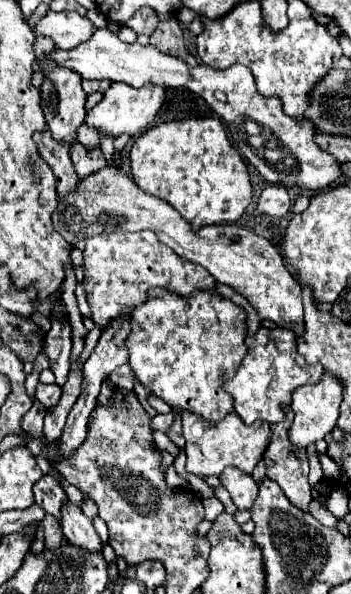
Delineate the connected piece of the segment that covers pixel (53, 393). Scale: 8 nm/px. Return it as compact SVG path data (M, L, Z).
M39 383L37 385L37 391L35 391L35 397L37 397L37 401L43 405L43 407L47 407L47 409L51 409L51 407L55 407L57 403L59 403L59 397L61 397L61 387L59 385L45 385L45 383Z

